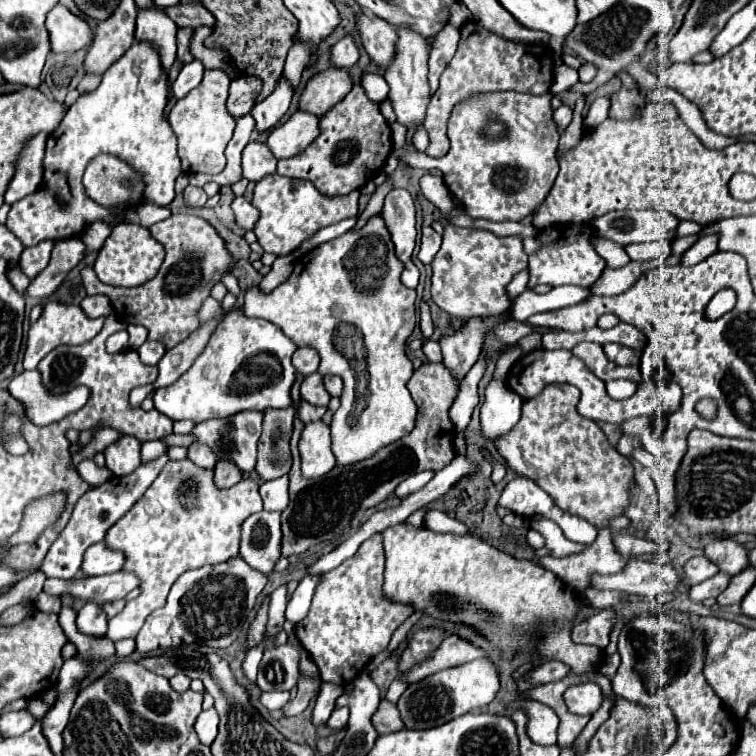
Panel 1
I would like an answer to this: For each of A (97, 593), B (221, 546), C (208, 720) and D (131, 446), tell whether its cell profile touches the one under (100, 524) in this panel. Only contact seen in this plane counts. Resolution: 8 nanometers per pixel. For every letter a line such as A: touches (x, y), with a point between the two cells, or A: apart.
A: touches (59, 578)
B: touches (137, 501)
C: apart
D: touches (128, 473)

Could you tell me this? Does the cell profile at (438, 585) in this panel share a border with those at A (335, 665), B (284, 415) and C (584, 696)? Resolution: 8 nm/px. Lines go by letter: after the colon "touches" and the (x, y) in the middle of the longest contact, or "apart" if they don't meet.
A: touches (383, 579)
B: apart
C: touches (598, 685)

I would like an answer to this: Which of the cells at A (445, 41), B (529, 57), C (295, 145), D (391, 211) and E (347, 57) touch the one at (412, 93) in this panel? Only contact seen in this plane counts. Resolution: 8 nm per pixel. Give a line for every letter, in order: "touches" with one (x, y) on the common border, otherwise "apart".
A: touches (427, 69)
B: touches (426, 109)
C: apart
D: apart
E: apart

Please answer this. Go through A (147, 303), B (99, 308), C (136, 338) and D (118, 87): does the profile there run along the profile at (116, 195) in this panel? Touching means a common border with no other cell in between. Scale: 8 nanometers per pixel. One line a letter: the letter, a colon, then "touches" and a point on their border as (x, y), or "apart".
A: touches (159, 221)
B: apart
C: apart
D: touches (129, 165)

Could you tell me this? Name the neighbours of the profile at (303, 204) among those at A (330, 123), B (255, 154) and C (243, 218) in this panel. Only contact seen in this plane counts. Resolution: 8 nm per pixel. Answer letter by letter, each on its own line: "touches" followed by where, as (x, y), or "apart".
A: touches (315, 186)
B: touches (266, 175)
C: touches (259, 213)

